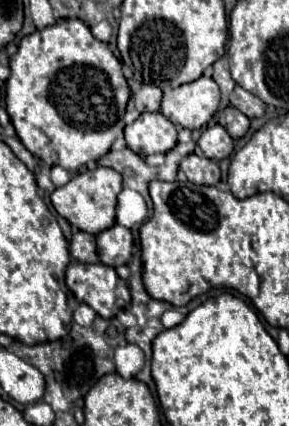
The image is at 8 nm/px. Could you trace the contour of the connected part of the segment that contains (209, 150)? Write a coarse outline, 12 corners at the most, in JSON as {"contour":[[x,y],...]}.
{"contour":[[221,125],[207,127],[197,145],[221,161],[233,153],[233,139]]}

